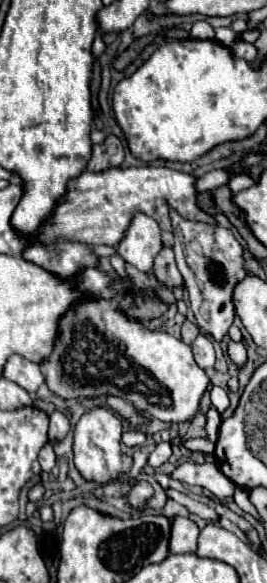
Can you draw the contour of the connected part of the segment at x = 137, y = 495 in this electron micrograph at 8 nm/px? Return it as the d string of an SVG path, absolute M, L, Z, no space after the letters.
M132 482L132 490L130 490L130 494L128 494L128 498L130 498L130 502L134 504L134 506L142 506L150 496L152 496L152 486L148 484L148 482L140 482L140 484L134 484Z

